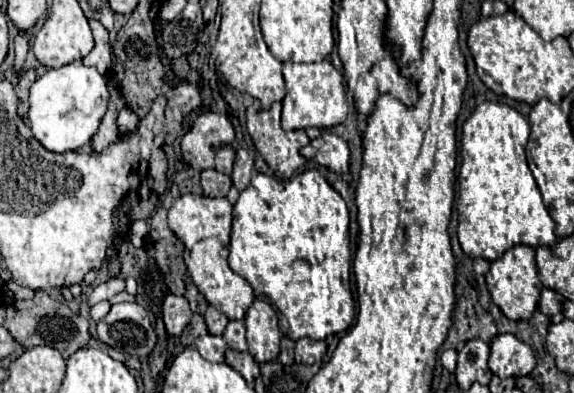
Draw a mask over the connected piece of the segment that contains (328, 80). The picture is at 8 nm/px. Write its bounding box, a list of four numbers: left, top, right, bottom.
[281,60,347,132]

